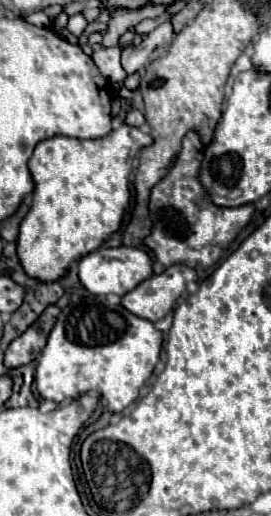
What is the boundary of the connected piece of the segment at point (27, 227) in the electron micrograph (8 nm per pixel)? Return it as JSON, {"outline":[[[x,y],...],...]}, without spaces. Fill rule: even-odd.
{"outline":[[[121,124],[111,130],[105,138],[97,140],[79,140],[69,136],[53,136],[37,144],[33,156],[29,158],[29,170],[35,182],[33,188],[33,204],[29,214],[21,222],[19,238],[17,238],[17,254],[25,268],[25,272],[43,282],[51,282],[53,278],[61,278],[67,274],[69,264],[97,250],[113,232],[119,230],[125,208],[129,206],[129,182],[127,176],[133,168],[133,158],[139,148],[145,148],[153,142],[153,138],[141,132],[135,126]]]}

